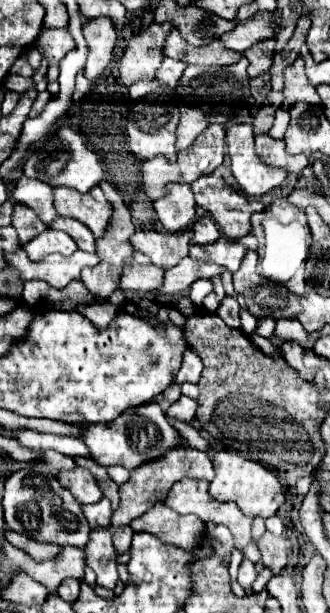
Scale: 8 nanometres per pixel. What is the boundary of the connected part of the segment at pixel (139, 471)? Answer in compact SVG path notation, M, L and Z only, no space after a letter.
M190 446L174 448L164 458L148 462L148 464L142 464L140 468L136 468L130 474L130 480L126 484L119 486L120 506L114 512L114 516L112 516L112 528L128 526L128 522L132 518L138 518L144 512L148 512L148 508L152 508L152 504L166 500L166 496L168 496L168 492L170 492L174 482L178 482L182 478L202 478L202 480L210 482L212 476L214 476L214 470L212 470L210 456L206 452L194 450Z

